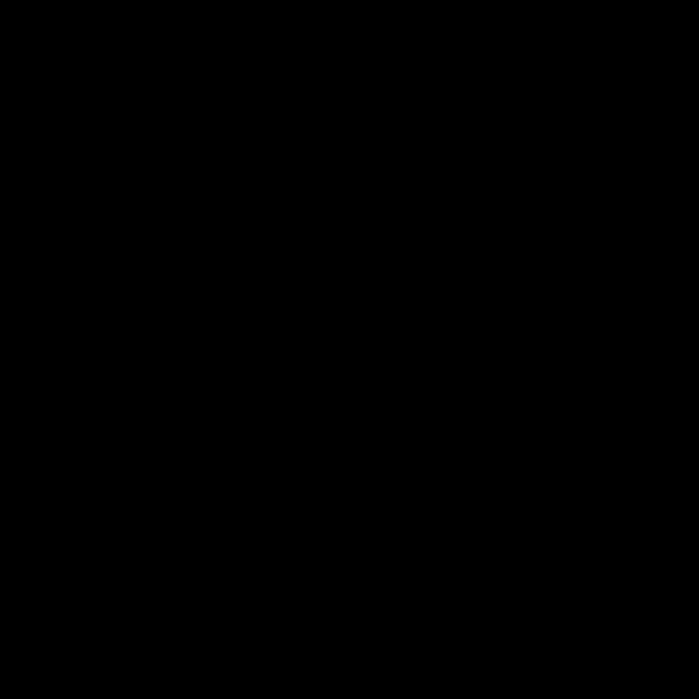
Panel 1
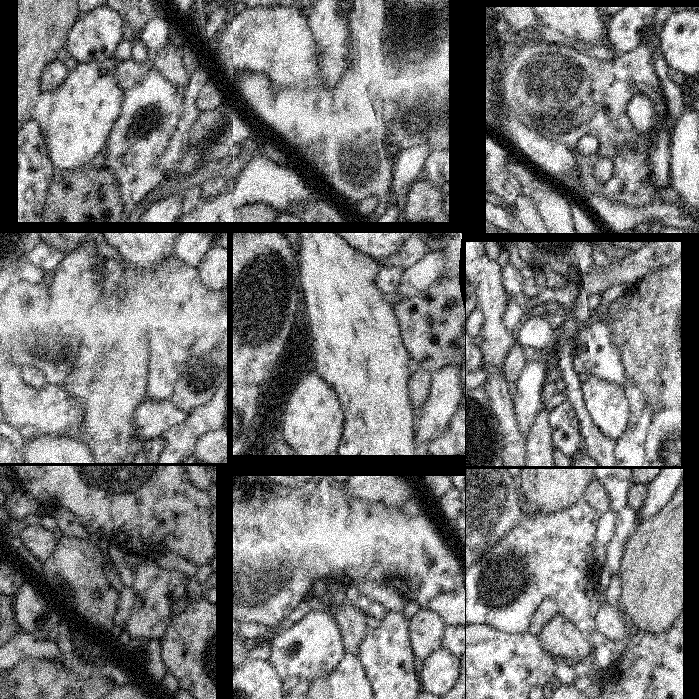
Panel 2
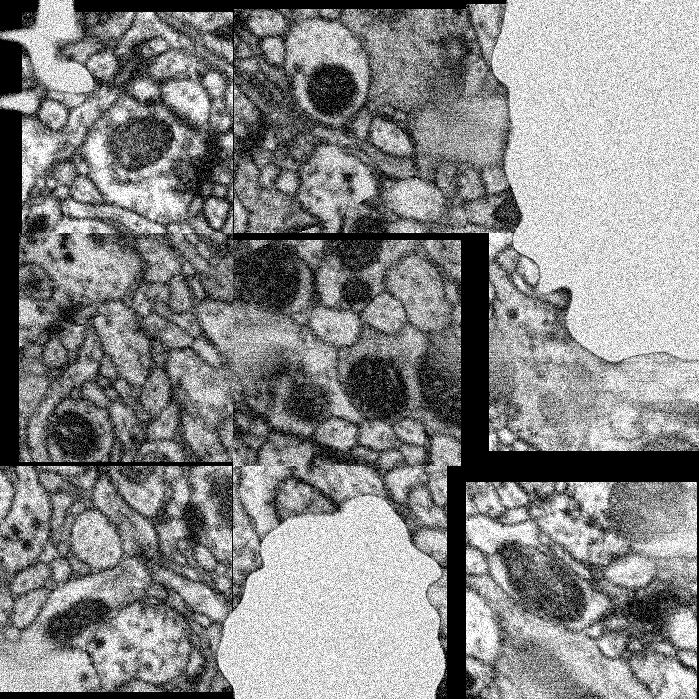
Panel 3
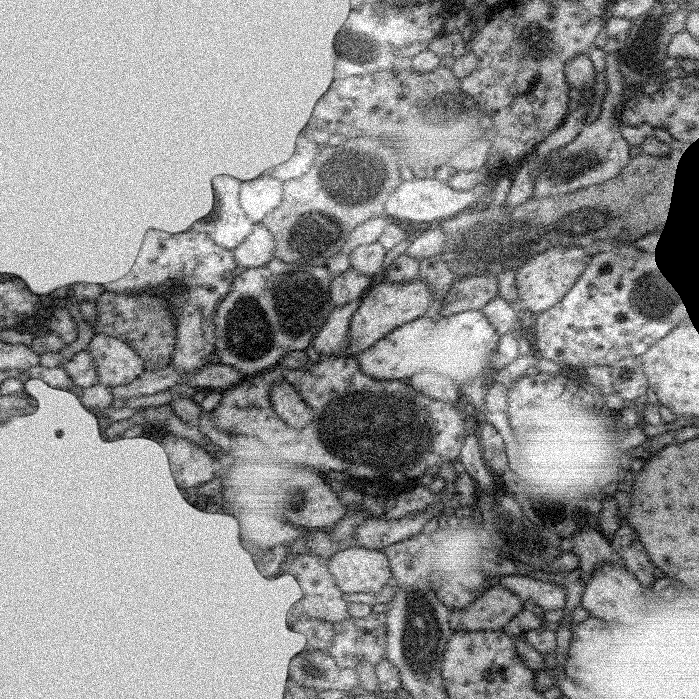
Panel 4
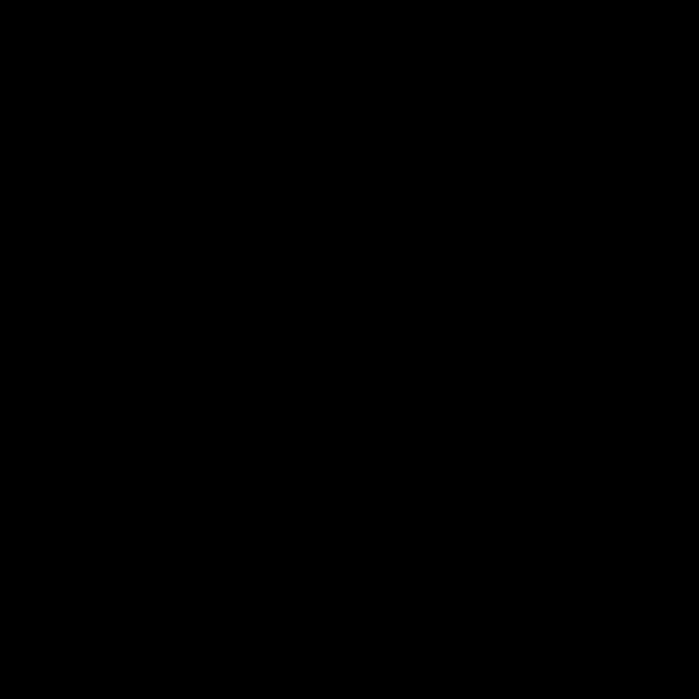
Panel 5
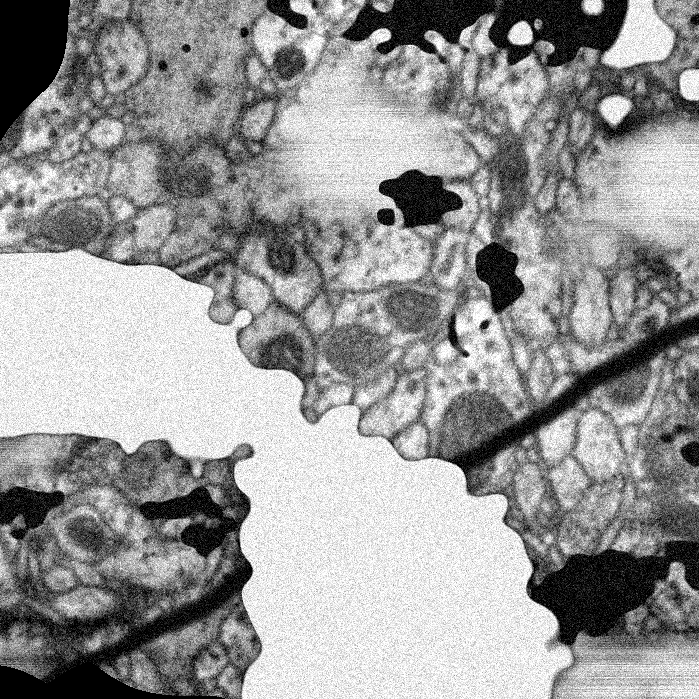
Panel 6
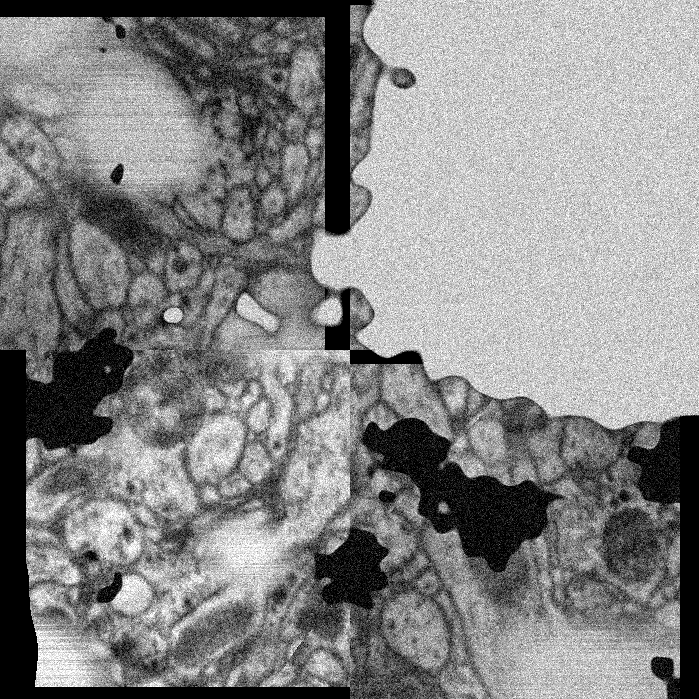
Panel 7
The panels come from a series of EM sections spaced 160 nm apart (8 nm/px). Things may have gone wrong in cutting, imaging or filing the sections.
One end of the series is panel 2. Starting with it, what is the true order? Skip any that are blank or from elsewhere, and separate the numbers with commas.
2, 7, 6, 4, 3

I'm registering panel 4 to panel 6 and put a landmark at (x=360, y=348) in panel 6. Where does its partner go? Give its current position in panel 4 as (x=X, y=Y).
(x=290, y=294)

